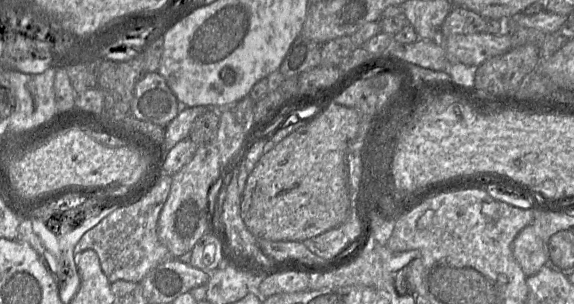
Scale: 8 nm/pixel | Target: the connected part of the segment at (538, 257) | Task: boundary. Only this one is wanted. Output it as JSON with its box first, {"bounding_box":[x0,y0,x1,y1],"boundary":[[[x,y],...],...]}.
{"bounding_box":[512,224,546,277],"boundary":[[[531,224],[517,234],[512,242],[512,252],[527,277],[536,274],[546,264],[542,240]]]}

